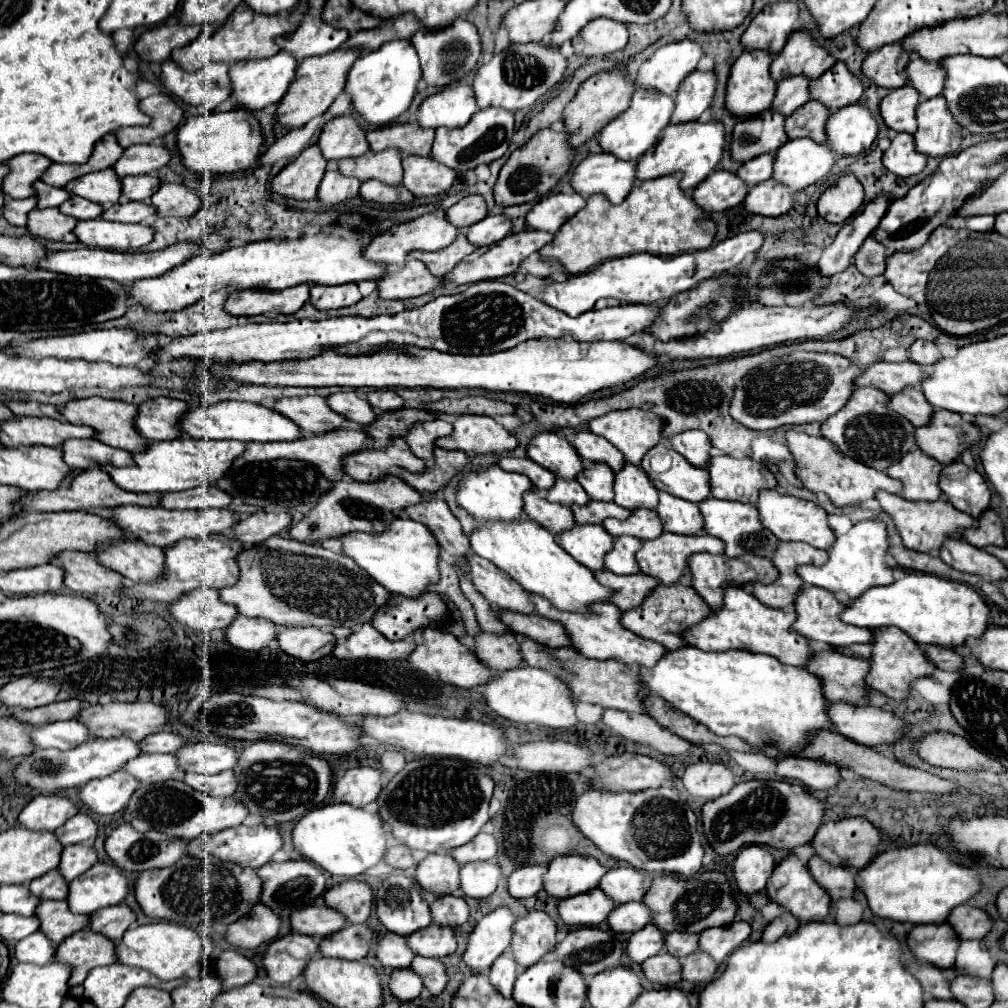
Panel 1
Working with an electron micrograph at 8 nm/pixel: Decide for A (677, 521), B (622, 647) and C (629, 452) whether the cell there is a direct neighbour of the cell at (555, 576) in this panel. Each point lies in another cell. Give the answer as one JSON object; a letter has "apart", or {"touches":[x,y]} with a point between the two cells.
{"A":"apart","B":{"touches":[566,610]},"C":"apart"}

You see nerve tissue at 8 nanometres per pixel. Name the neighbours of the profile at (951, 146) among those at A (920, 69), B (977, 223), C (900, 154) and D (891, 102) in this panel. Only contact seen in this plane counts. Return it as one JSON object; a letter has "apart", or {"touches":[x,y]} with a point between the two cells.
{"A":{"touches":[932,96]},"B":"apart","C":{"touches":[916,148]},"D":{"touches":[915,116]}}

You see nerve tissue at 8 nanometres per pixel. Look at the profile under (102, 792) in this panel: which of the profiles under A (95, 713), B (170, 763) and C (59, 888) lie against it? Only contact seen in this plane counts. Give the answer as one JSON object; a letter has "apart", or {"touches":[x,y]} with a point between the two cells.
{"A":"apart","B":{"touches":[131,775]},"C":"apart"}

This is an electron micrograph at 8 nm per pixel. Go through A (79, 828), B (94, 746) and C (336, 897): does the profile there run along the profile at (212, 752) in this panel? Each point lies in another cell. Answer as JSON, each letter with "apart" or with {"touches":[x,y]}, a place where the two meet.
{"A":"apart","B":"apart","C":"apart"}

